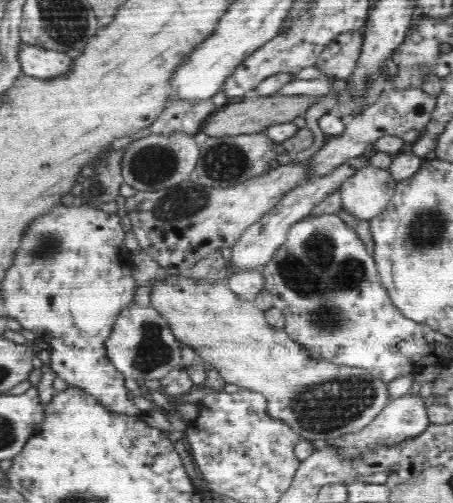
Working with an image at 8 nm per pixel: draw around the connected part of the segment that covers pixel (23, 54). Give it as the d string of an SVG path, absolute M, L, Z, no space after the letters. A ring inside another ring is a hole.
M20 44L19 61L23 75L39 80L56 80L69 74L74 66L74 58L66 53L46 50L37 46Z

